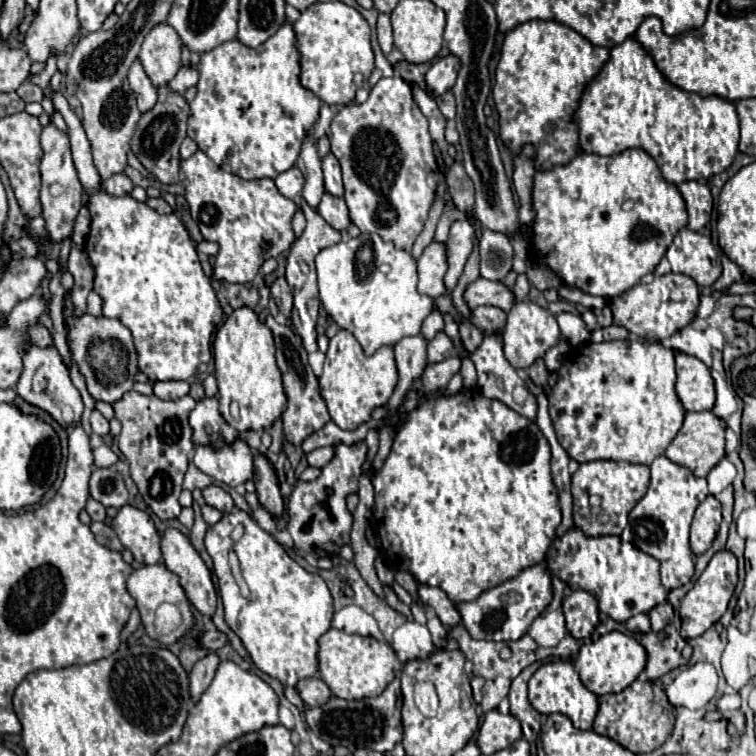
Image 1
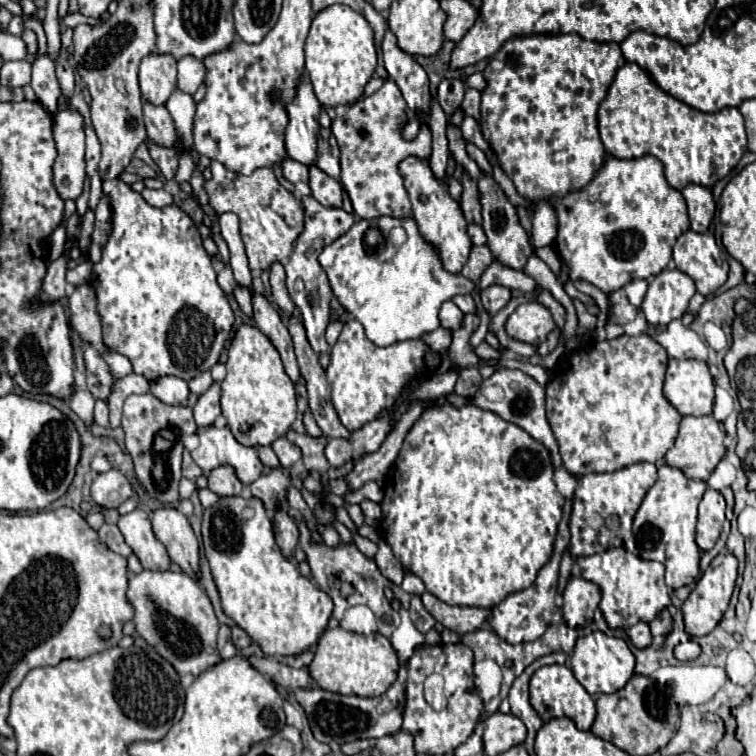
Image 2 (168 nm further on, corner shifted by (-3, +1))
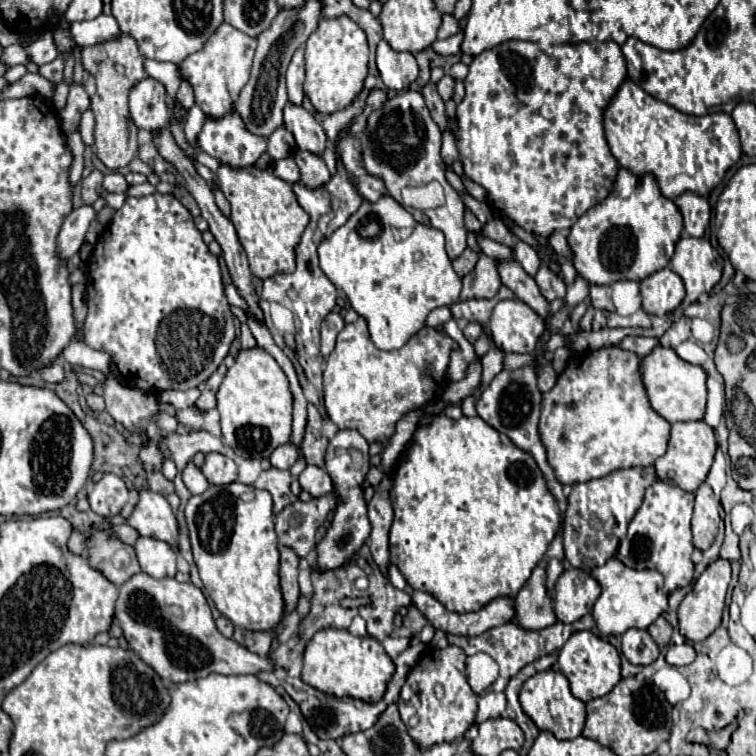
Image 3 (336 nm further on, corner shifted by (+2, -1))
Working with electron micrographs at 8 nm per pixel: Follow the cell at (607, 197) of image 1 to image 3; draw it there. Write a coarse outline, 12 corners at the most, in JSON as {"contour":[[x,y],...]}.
{"contour":[[620,167],[566,239],[590,285],[668,267],[682,227],[652,173]]}

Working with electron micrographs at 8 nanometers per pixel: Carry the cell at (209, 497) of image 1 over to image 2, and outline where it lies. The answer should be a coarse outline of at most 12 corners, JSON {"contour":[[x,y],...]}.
{"contour":[[231,465],[209,473],[209,489],[217,495],[239,495],[241,481]]}

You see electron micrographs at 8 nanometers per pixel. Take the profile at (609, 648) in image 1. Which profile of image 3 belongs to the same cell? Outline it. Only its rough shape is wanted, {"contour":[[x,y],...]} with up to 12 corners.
{"contour":[[590,631],[572,633],[558,671],[584,703],[622,679],[620,653]]}

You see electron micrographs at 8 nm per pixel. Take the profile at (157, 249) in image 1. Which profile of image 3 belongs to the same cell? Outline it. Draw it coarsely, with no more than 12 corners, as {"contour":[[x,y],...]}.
{"contour":[[174,195],[126,197],[84,341],[142,391],[218,369],[234,315]]}

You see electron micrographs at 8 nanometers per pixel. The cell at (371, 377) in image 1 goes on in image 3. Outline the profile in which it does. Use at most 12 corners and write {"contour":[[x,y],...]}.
{"contour":[[346,325],[324,369],[338,429],[382,445],[434,401],[456,343],[432,327],[400,351]]}

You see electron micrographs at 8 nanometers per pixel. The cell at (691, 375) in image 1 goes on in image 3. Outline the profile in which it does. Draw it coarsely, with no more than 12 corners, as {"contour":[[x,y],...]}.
{"contour":[[656,347],[644,357],[652,409],[666,421],[706,411],[706,371]]}

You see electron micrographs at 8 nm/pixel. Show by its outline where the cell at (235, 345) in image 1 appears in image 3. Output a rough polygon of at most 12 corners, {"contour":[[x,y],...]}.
{"contour":[[262,347],[240,349],[216,399],[222,441],[266,459],[290,441],[292,393]]}

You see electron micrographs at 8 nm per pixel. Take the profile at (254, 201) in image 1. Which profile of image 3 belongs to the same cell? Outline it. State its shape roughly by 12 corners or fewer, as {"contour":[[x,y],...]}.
{"contour":[[258,167],[216,169],[252,275],[294,271],[310,217]]}

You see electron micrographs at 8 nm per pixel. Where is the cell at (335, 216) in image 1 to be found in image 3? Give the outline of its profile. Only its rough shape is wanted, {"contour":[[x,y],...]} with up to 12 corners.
{"contour":[[296,149],[300,181],[318,189],[332,179],[324,159]]}

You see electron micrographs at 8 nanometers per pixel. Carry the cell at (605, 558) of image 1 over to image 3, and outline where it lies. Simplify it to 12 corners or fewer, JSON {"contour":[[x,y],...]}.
{"contour":[[612,557],[590,573],[602,587],[602,635],[648,629],[668,609],[664,577]]}

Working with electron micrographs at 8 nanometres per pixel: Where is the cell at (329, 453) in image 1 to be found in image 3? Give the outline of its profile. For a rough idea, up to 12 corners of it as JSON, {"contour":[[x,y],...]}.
{"contour":[[338,431],[326,471],[342,503],[316,545],[316,567],[334,569],[366,543],[372,525],[362,497],[368,441]]}

